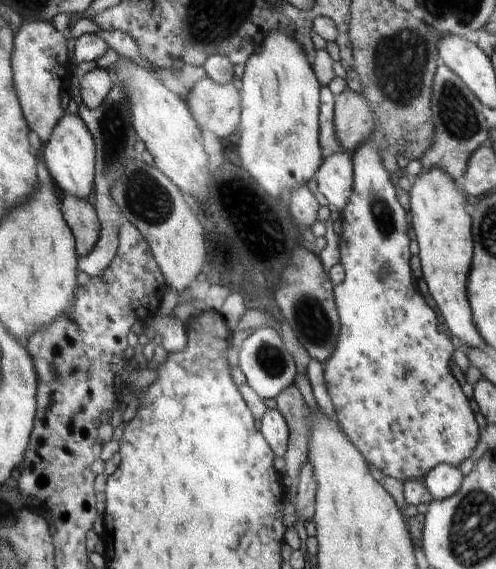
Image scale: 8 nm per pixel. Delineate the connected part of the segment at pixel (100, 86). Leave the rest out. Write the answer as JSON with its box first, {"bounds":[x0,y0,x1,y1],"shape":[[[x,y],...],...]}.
{"bounds":[80,67,116,109],"shape":[[[100,67],[81,76],[80,83],[83,101],[90,109],[102,107],[116,84],[109,68]]]}

